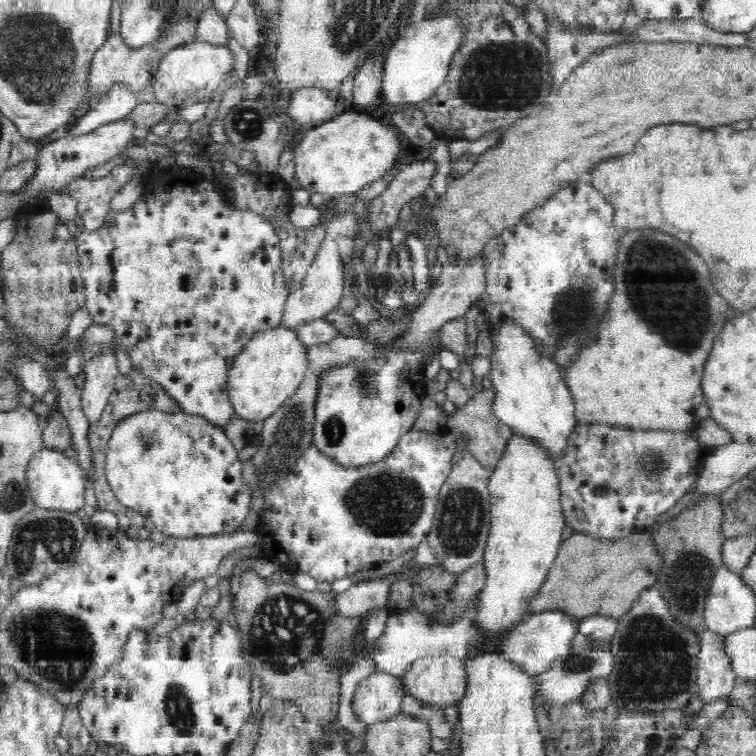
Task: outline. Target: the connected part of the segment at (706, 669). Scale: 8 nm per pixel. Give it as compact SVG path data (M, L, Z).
M708 630L702 636L699 639L695 698L702 704L712 704L729 696L735 689L737 678L722 651L725 635Z

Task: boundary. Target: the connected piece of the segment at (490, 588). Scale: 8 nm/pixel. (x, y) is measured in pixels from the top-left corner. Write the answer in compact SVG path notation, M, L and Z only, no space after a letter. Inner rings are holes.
M514 432L506 443L502 458L495 464L488 476L488 490L491 503L491 529L484 553L487 568L486 586L483 588L482 605L476 610L476 616L483 626L490 629L512 626L518 619L526 616L525 603L544 582L544 576L556 558L556 550L562 540L564 515L560 505L559 473L557 459L547 446L543 446L536 436Z

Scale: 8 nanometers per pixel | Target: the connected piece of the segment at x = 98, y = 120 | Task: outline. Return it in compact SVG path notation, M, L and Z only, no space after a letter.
M112 89L110 93L103 94L94 109L89 111L78 120L72 134L84 134L103 124L117 121L128 116L139 104L137 95L128 92L128 89Z

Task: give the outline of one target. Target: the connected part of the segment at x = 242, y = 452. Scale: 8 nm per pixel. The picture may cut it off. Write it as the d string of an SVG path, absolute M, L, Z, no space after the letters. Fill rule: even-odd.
M234 416L223 432L236 449L237 457L244 462L249 461L262 444L263 422L245 422L242 418Z

